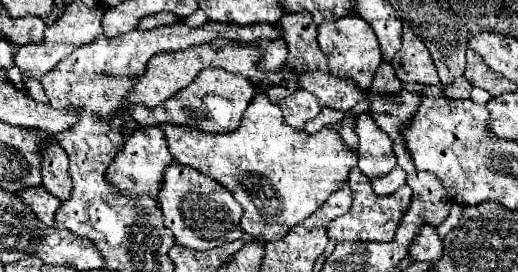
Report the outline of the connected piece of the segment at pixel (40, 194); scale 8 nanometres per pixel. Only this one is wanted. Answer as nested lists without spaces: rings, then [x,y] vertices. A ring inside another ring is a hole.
[[[44,187],[36,189],[24,189],[24,193],[16,193],[24,205],[28,205],[34,215],[44,223],[44,225],[54,225],[54,213],[60,207],[60,199],[48,193]]]

